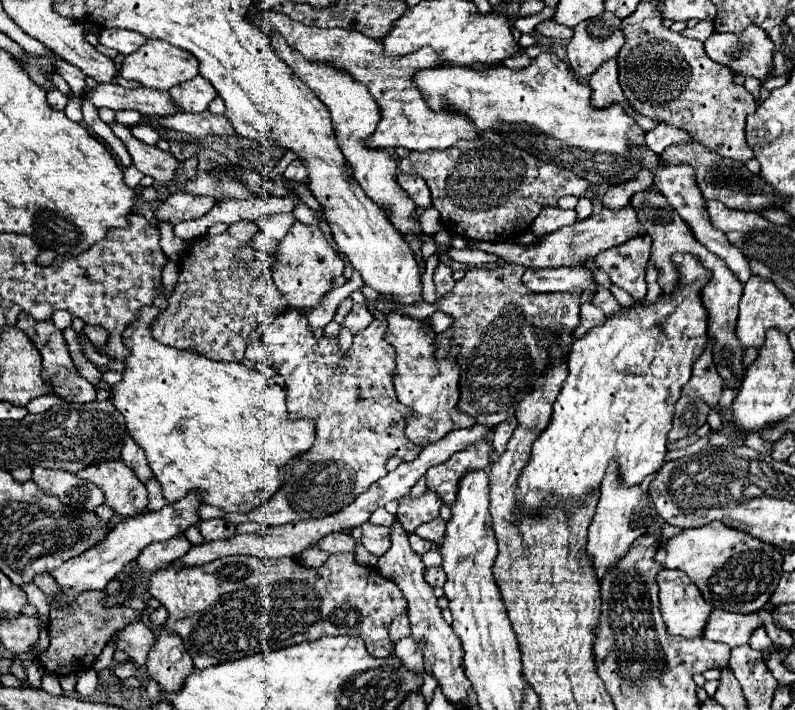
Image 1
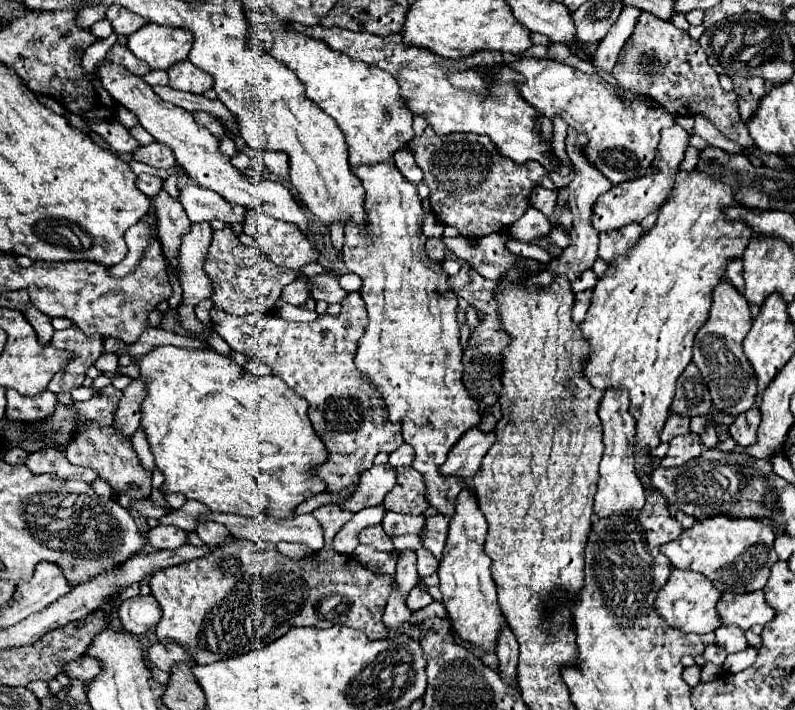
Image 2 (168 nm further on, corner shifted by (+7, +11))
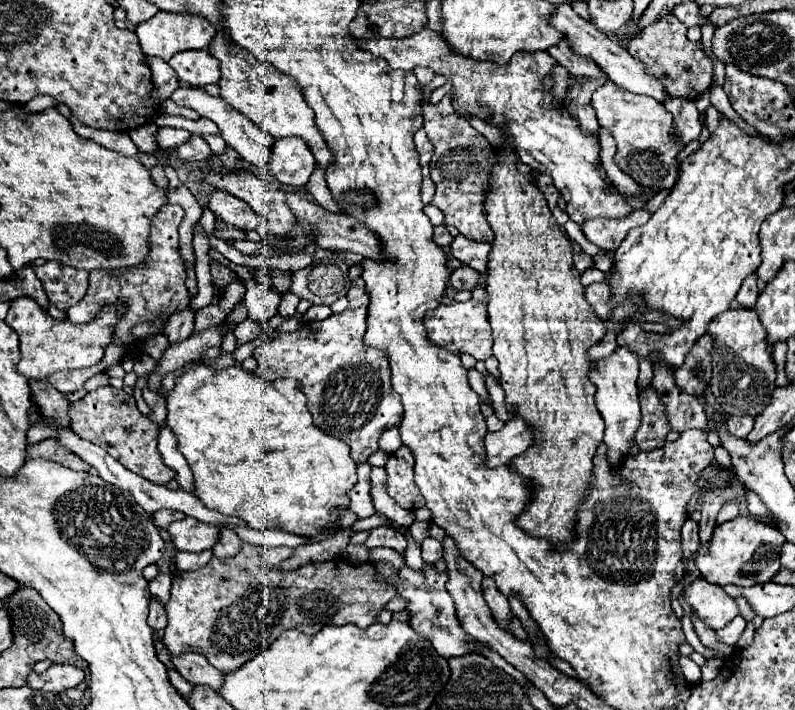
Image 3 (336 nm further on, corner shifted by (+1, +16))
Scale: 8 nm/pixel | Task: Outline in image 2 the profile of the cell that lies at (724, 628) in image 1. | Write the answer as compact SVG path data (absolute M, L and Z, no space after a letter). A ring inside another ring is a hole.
M763 591L745 593L745 595L721 595L717 603L721 625L737 625L747 631L751 625L765 625L773 619L775 611L767 605Z

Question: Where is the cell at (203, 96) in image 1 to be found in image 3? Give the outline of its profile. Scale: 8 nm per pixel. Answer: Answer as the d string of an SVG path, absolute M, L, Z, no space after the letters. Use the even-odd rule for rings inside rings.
M185 50L175 54L169 60L169 66L177 72L181 82L191 86L205 86L211 82L219 82L219 60L211 56L207 50Z

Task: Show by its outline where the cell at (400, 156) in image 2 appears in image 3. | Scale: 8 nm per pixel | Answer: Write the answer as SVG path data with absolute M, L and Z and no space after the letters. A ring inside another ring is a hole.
M423 128L415 132L415 146L417 146L417 152L421 156L421 166L427 166L431 156L433 156L433 144L429 142L427 134L423 132Z

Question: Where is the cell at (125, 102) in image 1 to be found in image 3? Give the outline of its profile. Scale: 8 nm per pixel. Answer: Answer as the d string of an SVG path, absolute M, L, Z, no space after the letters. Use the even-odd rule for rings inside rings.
M177 88L177 90L171 94L171 100L173 100L177 106L193 108L195 112L199 112L199 116L213 120L213 122L219 126L221 138L223 138L243 160L247 160L249 164L253 164L253 166L257 166L257 168L265 168L265 170L267 170L267 164L269 164L269 160L271 160L271 144L273 144L273 138L271 138L267 132L263 132L259 126L255 126L251 120L247 120L241 112L237 112L235 108L231 108L223 98L213 98L213 96L209 96L203 88Z

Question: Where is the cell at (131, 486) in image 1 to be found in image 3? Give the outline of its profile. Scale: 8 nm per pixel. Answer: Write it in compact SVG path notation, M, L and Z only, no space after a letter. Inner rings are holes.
M103 386L95 392L89 392L81 400L71 404L71 428L83 438L97 446L101 446L107 454L111 454L115 460L119 460L125 468L131 472L155 482L155 484L167 484L175 478L175 470L165 466L159 450L157 450L157 434L159 424L143 416L137 406L135 398L127 394L125 390L117 390L113 386Z

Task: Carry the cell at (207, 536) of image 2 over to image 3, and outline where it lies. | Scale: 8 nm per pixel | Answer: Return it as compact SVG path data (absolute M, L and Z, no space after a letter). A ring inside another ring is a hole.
M221 528L221 538L213 548L213 556L215 558L231 558L239 552L241 548L241 538L229 530L229 528Z

